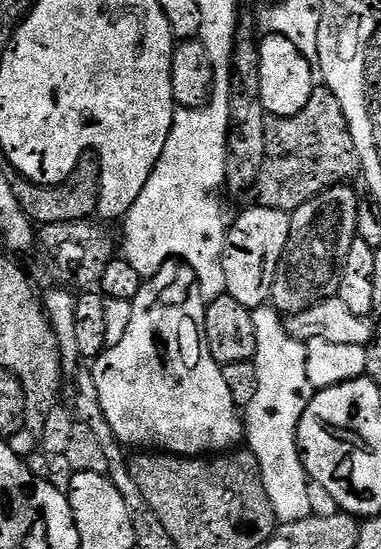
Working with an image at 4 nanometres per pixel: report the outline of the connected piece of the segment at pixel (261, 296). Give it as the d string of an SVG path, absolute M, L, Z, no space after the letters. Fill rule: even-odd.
M258 204L252 206L252 210L245 211L235 223L233 221L230 223L227 239L224 241L223 258L225 284L227 285L226 293L231 294L233 300L237 300L237 304L241 304L249 311L270 303L275 273L283 258L285 244L289 240L289 232L291 231L290 217L284 211L270 210Z

